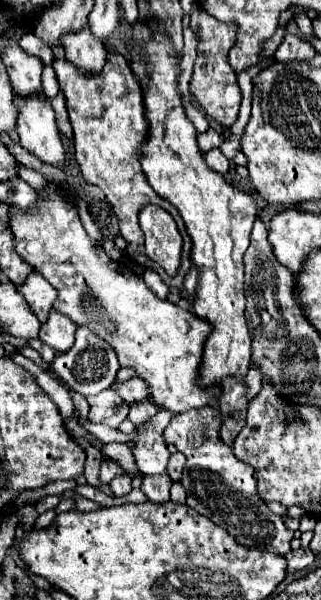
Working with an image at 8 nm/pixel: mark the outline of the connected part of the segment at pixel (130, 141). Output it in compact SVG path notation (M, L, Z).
M109 51L107 67L103 67L99 75L83 75L83 71L75 69L75 65L67 63L67 59L53 59L53 69L59 87L65 95L69 119L73 125L75 159L79 163L85 181L101 187L107 201L111 203L111 209L119 221L119 233L127 241L127 255L139 265L157 271L169 287L173 285L181 289L183 277L187 275L191 265L185 265L185 261L181 261L177 275L169 277L159 265L151 263L151 259L145 259L145 251L143 251L143 231L139 227L139 211L145 205L159 205L165 211L169 211L181 231L181 237L189 237L189 235L187 231L183 231L185 225L179 213L175 211L175 207L171 207L171 203L155 195L153 187L147 183L147 177L141 171L139 145L145 141L147 135L147 119L143 111L143 91L129 67L129 61L123 55Z

